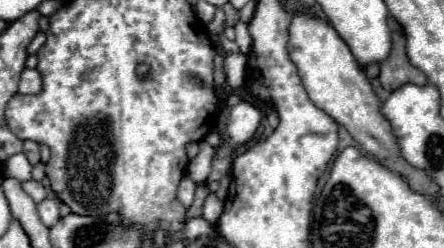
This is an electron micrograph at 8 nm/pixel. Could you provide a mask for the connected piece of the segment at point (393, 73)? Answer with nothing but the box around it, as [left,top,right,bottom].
[379,17,427,91]

